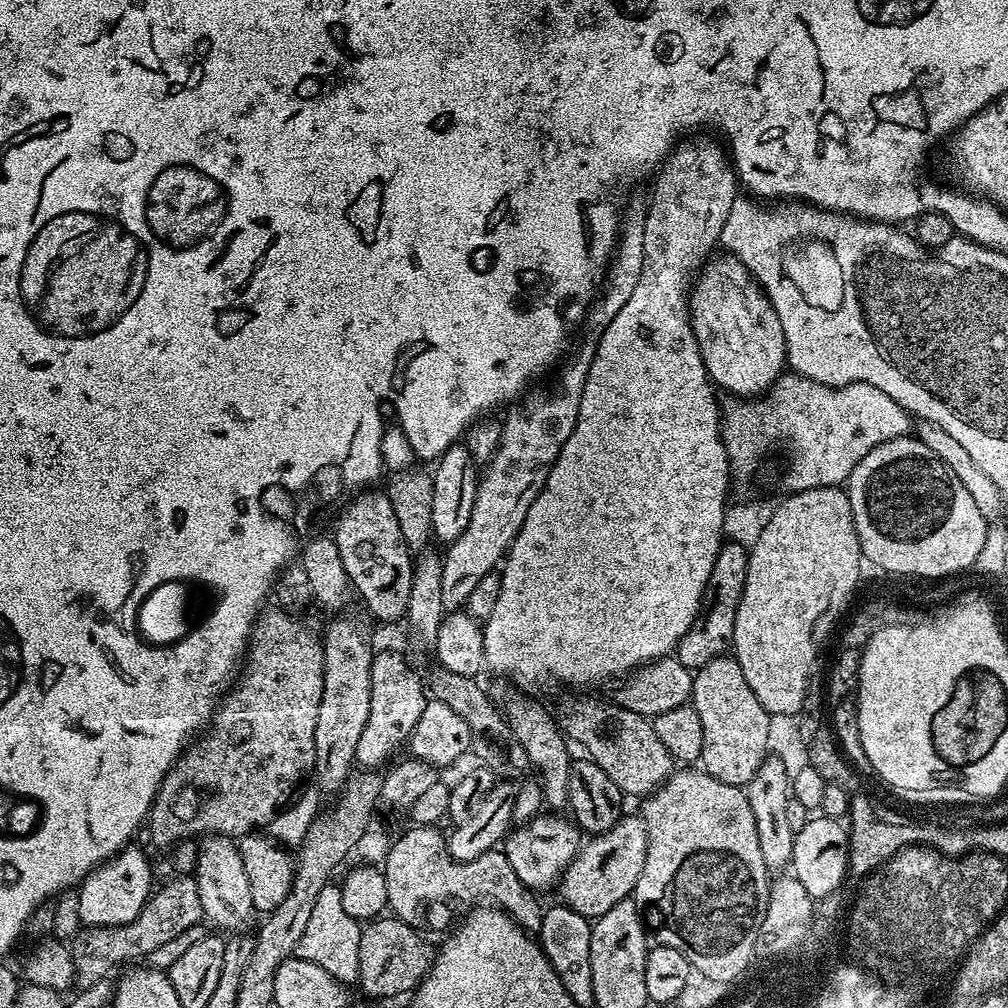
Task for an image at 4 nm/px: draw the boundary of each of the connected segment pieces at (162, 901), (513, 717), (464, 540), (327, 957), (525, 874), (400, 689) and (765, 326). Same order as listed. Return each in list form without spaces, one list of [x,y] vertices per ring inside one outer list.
[[[177,875],[169,884],[164,884],[153,891],[144,903],[144,909],[134,918],[134,922],[123,924],[117,928],[85,927],[77,932],[70,941],[70,951],[74,962],[74,981],[77,989],[94,986],[99,980],[109,975],[111,968],[119,964],[143,961],[158,946],[173,941],[178,934],[201,923],[204,911],[198,898],[198,886],[195,875]]]
[[[526,698],[514,699],[505,707],[505,719],[509,724],[512,736],[521,744],[525,754],[530,760],[531,767],[538,770],[541,788],[544,794],[545,805],[556,812],[562,812],[568,806],[569,794],[569,766],[572,761],[568,754],[566,738],[559,730],[555,717],[545,710],[536,701]]]
[[[638,210],[629,216],[627,213],[616,251],[606,269],[602,291],[587,309],[588,329],[584,332],[584,341],[577,346],[576,353],[574,348],[571,355],[559,365],[558,371],[551,377],[553,380],[545,388],[537,392],[529,391],[511,409],[513,412],[509,414],[508,420],[503,421],[504,429],[498,450],[483,469],[476,485],[470,523],[453,544],[447,545],[442,556],[442,602],[445,609],[460,610],[467,605],[474,586],[492,574],[503,561],[522,522],[526,522],[526,514],[534,498],[538,498],[544,488],[544,479],[550,474],[552,463],[558,458],[562,446],[566,446],[566,438],[570,438],[578,422],[578,406],[582,406],[582,390],[586,386],[590,362],[596,353],[596,343],[600,341],[606,326],[610,326],[614,314],[618,314],[618,310],[630,302],[630,294],[634,294],[634,286],[638,286],[638,278],[642,278],[643,237],[644,212]]]
[[[329,882],[314,901],[314,911],[306,922],[306,930],[302,930],[302,938],[298,938],[295,955],[306,962],[314,962],[314,966],[322,966],[326,974],[330,974],[345,986],[352,986],[359,981],[358,974],[358,942],[360,941],[361,921],[350,918],[342,906],[342,894],[335,883]]]
[[[538,814],[533,820],[509,831],[502,841],[502,851],[509,859],[511,869],[518,874],[526,887],[533,890],[548,888],[557,883],[568,869],[568,864],[580,851],[582,832],[567,815]]]
[[[377,651],[372,657],[370,674],[370,714],[366,717],[362,738],[358,738],[356,764],[364,770],[379,769],[379,764],[387,765],[393,759],[391,756],[407,741],[414,726],[418,726],[425,703],[426,684],[422,676],[420,678],[398,653]]]
[[[717,255],[700,269],[700,275],[696,277],[688,298],[688,313],[708,377],[717,389],[725,388],[728,394],[736,398],[755,398],[767,392],[785,371],[784,359],[789,359],[790,353],[786,334],[782,334],[782,322],[759,282],[735,256]]]

